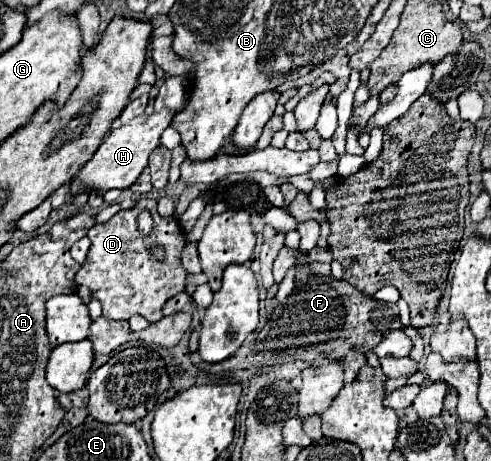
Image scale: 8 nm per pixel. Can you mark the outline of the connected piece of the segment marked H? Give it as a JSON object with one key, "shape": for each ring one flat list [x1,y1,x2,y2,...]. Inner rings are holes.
{"shape":[[160,110,150,116,142,114,132,122,128,122,126,126,112,130,104,138,100,148,94,152,92,160,74,178,72,194,78,194,82,190,98,190,100,194,104,194,110,188,120,188,120,190,130,188,136,182,138,174,148,166,148,156,152,154,154,148,160,146,160,136,170,126,174,116,176,116,176,110]]}

